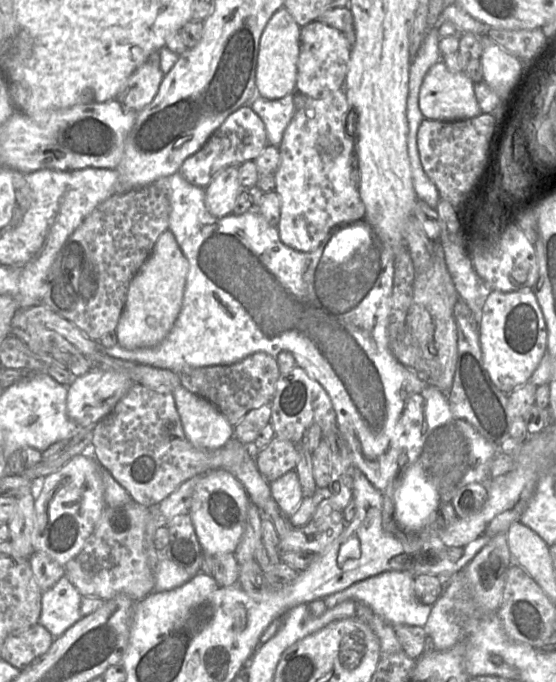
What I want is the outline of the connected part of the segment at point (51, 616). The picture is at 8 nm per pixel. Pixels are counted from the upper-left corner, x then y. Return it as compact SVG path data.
M63 575L50 588L42 592L39 623L54 638L62 636L83 616L80 612L82 595Z

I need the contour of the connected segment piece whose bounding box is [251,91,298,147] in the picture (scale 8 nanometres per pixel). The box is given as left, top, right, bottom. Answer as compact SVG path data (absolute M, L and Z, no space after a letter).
M294 91L283 98L269 100L261 96L255 97L251 109L260 117L264 123L268 143L279 147L284 132L292 120L296 107L294 103Z

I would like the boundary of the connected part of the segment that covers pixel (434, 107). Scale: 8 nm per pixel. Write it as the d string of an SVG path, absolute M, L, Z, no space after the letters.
M441 59L424 79L420 90L419 108L425 119L443 122L471 119L482 112L475 95L473 81L464 72L454 72Z

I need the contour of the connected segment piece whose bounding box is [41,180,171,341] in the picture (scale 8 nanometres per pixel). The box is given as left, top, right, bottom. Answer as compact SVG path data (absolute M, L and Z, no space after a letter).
M163 180L156 181L145 187L126 191L125 193L116 193L109 199L102 202L67 238L58 254L56 255L47 276L45 294L41 300L41 304L51 308L63 318L72 322L92 340L98 341L107 333L116 331L117 324L125 306L130 282L140 267L143 265L143 263L146 261L146 259L149 257L152 248L159 236L168 229L170 209L170 201L166 190L164 189Z

